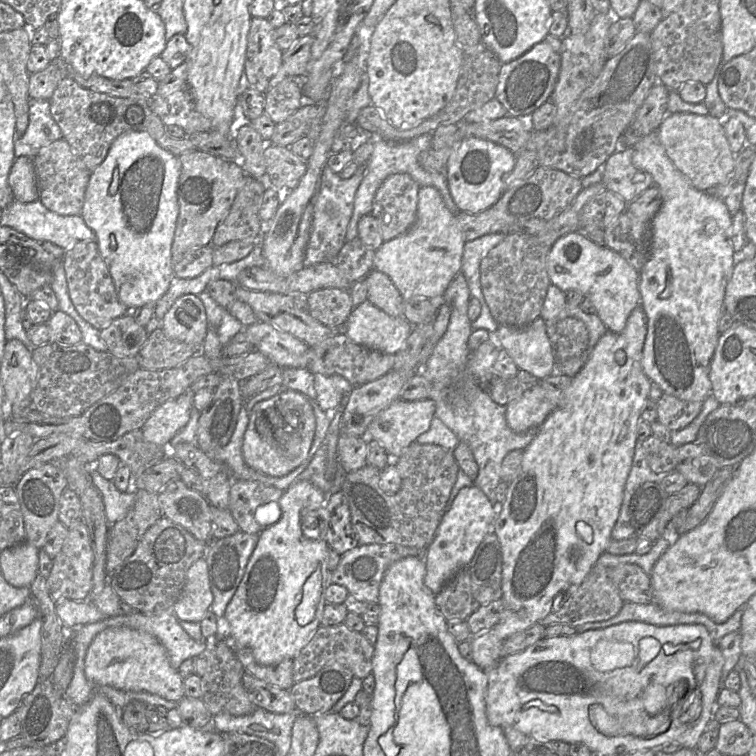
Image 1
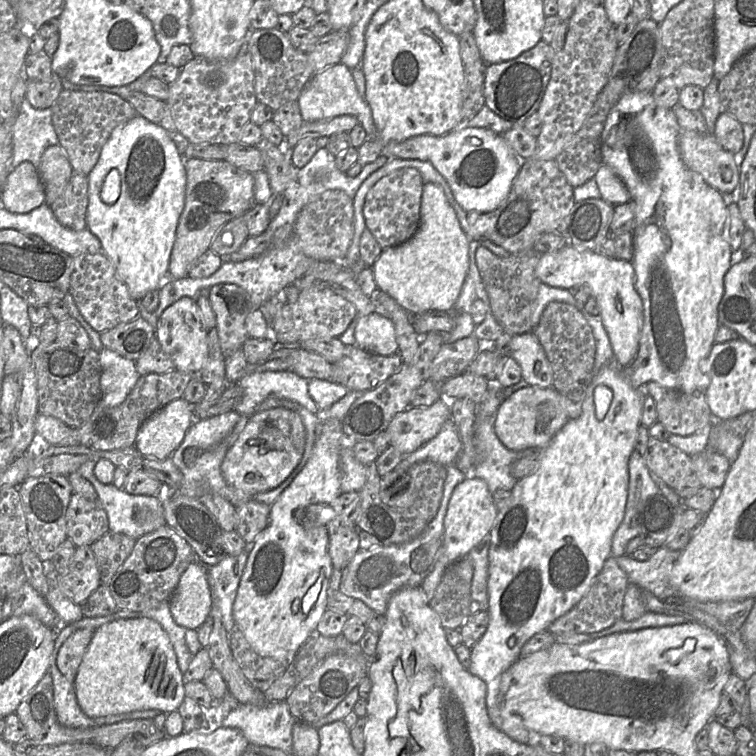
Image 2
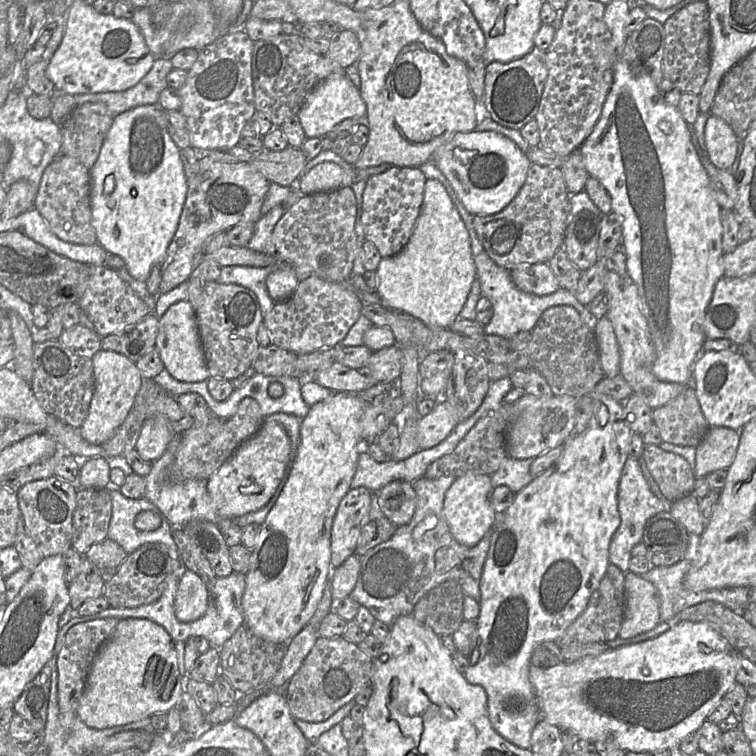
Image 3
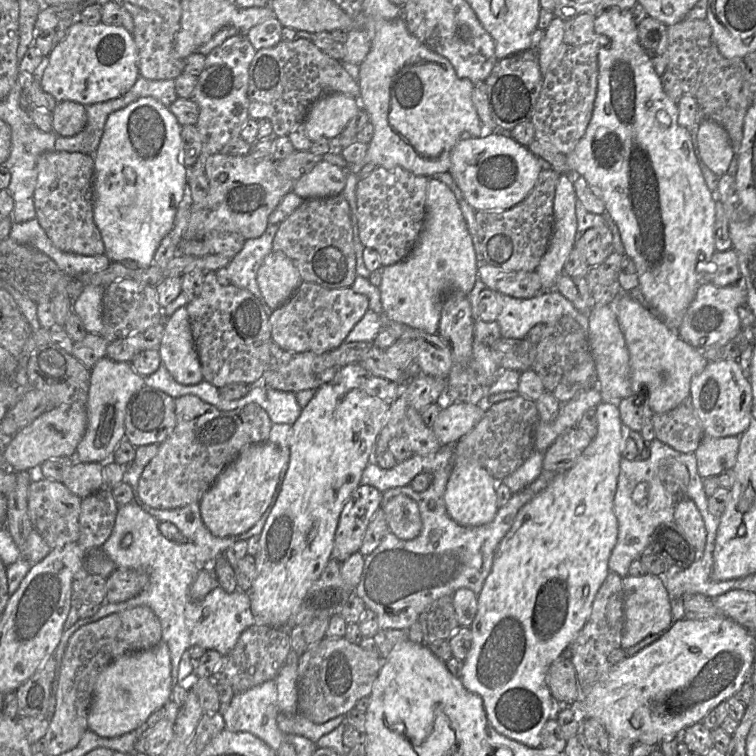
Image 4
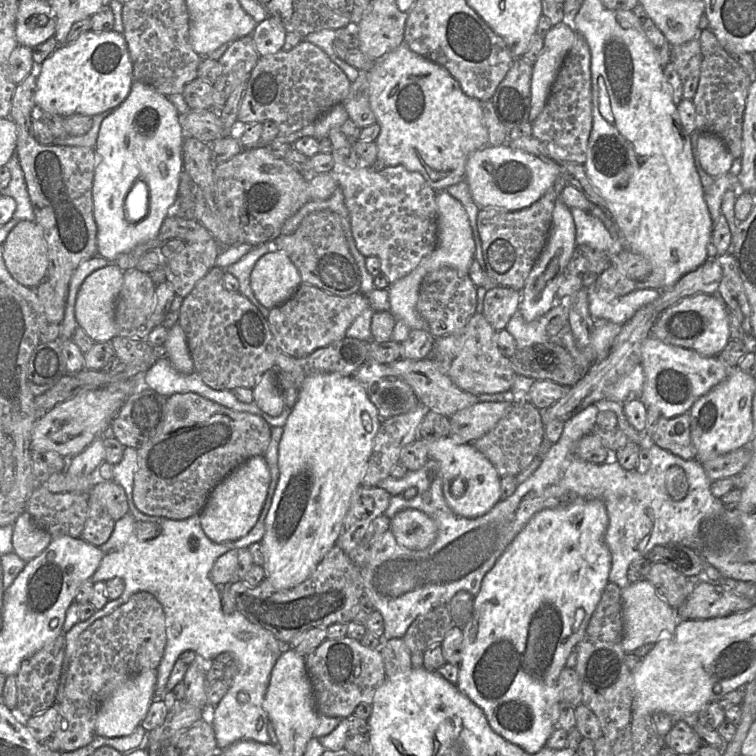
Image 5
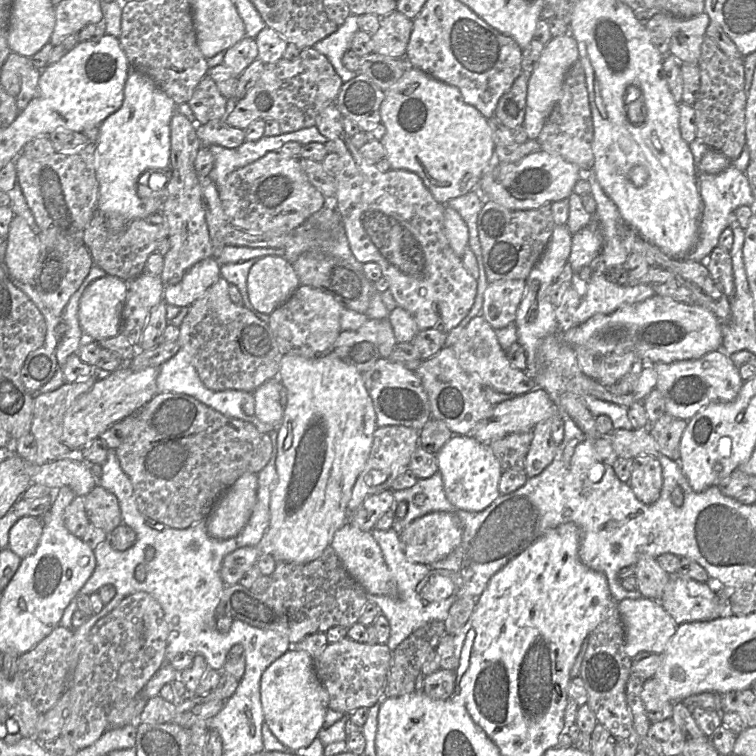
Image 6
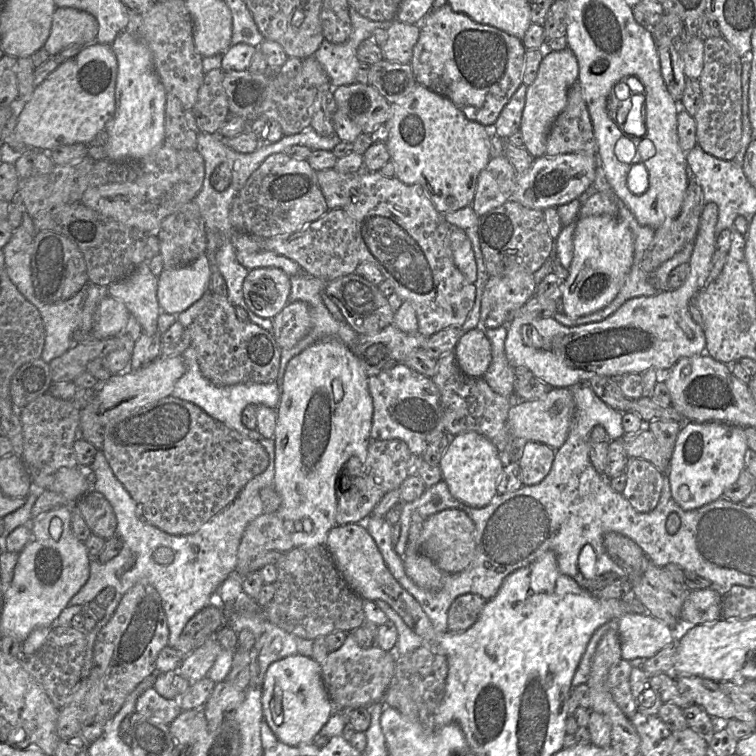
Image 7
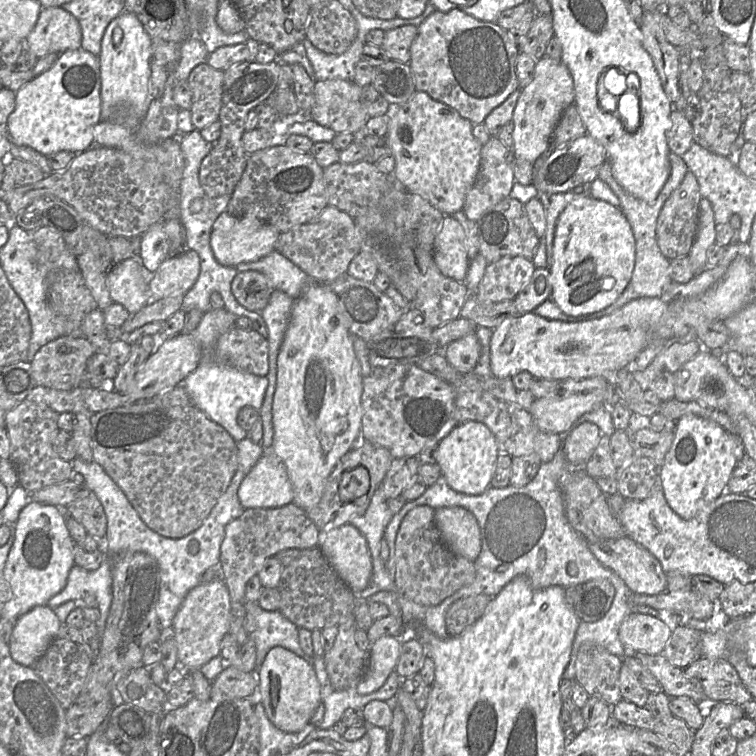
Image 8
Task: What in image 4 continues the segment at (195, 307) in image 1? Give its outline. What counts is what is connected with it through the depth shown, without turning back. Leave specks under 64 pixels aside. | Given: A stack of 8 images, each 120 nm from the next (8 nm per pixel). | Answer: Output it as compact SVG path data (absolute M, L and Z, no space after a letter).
M186 306L168 318L158 350L162 363L178 383L195 385L203 380Z

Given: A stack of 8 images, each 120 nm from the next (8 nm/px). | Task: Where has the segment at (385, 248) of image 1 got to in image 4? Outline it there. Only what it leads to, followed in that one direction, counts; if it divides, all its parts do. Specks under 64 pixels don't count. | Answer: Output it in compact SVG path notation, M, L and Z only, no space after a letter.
M430 178L425 218L415 246L405 259L382 267L382 282L379 288L384 316L426 333L438 334L443 293L448 289L455 289L468 295L478 280L478 266L472 238L455 195L443 182Z

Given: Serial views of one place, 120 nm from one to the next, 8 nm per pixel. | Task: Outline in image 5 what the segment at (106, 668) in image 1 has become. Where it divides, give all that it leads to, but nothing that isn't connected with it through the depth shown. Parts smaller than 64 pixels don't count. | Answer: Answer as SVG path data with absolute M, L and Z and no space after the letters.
M157 669L142 671L117 686L102 702L96 722L95 735L107 738L130 735L142 722L153 701Z

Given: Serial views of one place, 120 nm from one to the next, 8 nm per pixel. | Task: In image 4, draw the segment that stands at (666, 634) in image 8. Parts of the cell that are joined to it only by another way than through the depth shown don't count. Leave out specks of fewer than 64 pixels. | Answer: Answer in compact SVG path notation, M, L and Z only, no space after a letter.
M653 574L634 577L627 575L622 579L624 602L624 631L621 648L628 649L647 636L665 632L673 623L671 604L663 578Z

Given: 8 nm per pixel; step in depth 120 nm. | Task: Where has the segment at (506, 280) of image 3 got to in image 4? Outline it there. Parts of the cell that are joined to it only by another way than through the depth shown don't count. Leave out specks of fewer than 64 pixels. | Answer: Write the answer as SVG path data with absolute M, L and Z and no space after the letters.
M558 290L541 291L529 299L518 299L503 294L501 298L503 306L496 322L499 324L501 335L504 338L525 339L529 330L535 325L543 323L554 325L563 316L574 318L588 335L588 314L578 311Z

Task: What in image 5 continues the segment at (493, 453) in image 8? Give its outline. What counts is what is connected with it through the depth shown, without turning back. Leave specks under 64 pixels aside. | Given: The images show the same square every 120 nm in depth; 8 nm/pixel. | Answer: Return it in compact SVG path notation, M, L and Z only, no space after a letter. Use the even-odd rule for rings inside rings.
M452 436L434 440L422 440L430 458L440 465L443 480L443 495L449 508L464 518L477 518L488 513L501 498L500 479L490 460L471 443L458 441ZM456 479L465 483L465 493L455 497L451 493L451 484Z

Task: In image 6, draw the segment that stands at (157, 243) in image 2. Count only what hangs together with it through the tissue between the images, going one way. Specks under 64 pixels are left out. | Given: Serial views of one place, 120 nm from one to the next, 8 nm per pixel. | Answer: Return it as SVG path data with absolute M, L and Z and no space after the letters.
M130 68L121 107L99 127L96 145L98 211L112 231L122 230L134 219L161 212L165 188L149 197L139 195L139 177L153 170L168 170L170 165L170 122L177 105L147 75Z

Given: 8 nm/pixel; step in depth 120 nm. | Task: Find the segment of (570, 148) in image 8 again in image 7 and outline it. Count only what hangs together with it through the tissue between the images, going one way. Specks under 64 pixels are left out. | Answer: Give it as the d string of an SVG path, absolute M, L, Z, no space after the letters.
M566 153L555 156L545 154L534 158L528 171L517 174L511 199L527 208L537 210L567 204L578 199L592 185L598 163L597 155L585 153Z

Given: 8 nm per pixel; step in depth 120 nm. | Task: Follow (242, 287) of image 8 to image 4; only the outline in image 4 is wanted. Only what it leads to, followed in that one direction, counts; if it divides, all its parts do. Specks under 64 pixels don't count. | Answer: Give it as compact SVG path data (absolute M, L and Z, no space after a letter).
M275 251L266 256L256 279L264 300L272 309L288 301L303 281L292 261Z

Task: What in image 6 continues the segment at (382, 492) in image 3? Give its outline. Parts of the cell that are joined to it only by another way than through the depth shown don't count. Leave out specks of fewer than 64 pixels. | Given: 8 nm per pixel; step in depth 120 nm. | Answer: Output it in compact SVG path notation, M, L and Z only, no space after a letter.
M436 511L414 520L399 537L409 560L432 564L447 557L461 543L462 532L455 514Z

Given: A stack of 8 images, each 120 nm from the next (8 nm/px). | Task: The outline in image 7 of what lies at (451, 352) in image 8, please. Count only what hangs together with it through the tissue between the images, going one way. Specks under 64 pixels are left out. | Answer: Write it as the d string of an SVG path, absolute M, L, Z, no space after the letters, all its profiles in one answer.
M480 327L461 332L454 353L460 369L470 376L483 376L491 362L491 344Z

